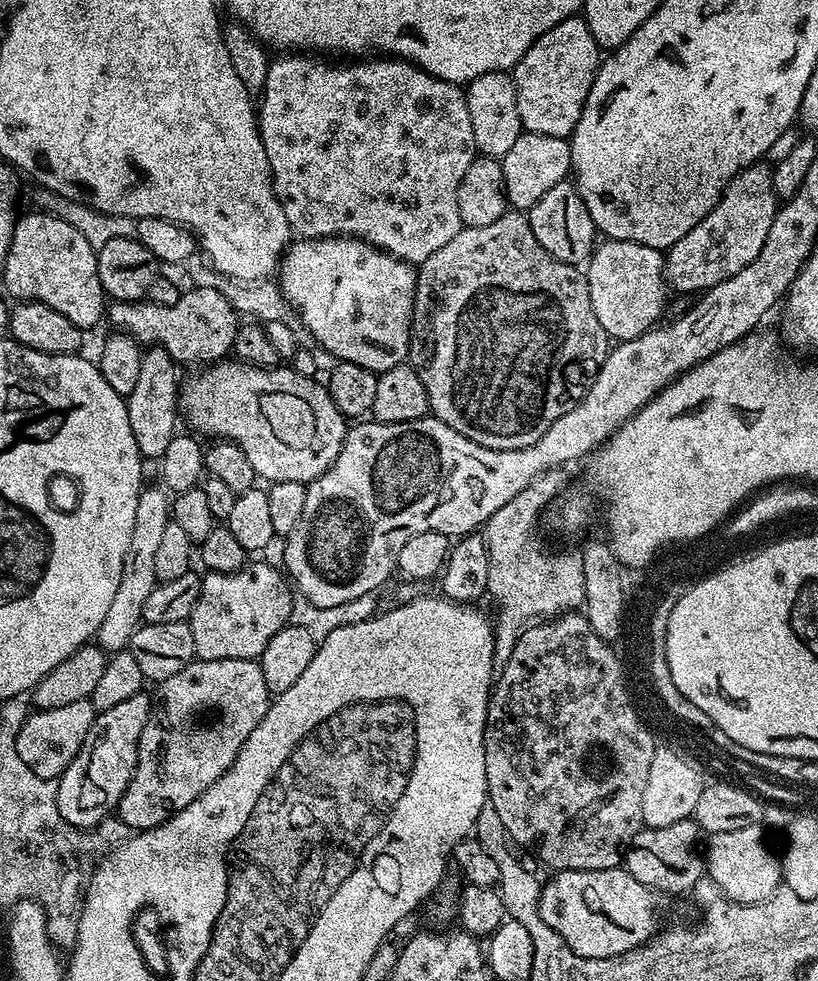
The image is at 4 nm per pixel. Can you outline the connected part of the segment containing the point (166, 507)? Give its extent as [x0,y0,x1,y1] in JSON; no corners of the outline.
[94,487,170,653]

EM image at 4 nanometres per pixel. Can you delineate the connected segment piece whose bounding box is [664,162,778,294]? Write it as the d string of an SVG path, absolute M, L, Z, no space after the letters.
M757 162L741 170L728 183L714 210L710 210L710 214L706 214L686 238L678 238L678 242L667 249L664 279L669 289L703 293L718 286L718 282L726 282L726 278L734 278L738 270L750 266L750 262L758 258L778 207L772 185L772 168L766 165Z

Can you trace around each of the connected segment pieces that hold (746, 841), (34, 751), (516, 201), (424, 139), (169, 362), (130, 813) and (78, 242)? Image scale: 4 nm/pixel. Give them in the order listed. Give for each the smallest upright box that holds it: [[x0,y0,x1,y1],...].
[[702,826,782,904],[16,699,96,780],[500,131,572,210],[258,54,478,266],[126,346,178,462],[118,658,270,830],[2,210,106,330]]

